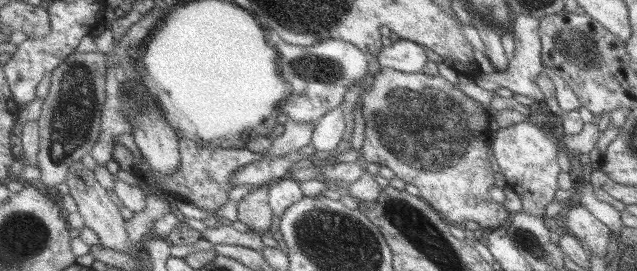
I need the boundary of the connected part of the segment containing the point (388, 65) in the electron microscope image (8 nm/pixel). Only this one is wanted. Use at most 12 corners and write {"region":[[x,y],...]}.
{"region":[[403,38],[377,56],[381,71],[425,71],[421,45]]}

